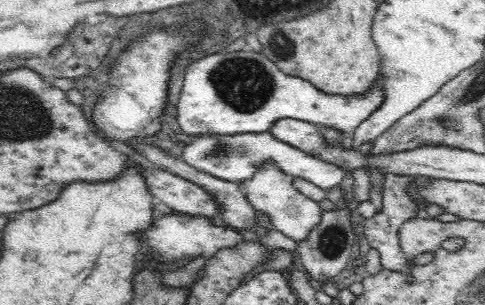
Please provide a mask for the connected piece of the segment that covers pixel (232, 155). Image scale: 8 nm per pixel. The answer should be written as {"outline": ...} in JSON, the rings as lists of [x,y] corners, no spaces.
{"outline":[[[263,132],[262,134],[234,134],[234,136],[204,135],[195,143],[185,146],[183,158],[190,166],[202,172],[239,185],[252,180],[260,170],[260,166],[266,162],[271,162],[279,168],[280,172],[292,178],[303,178],[325,189],[338,188],[346,176],[341,168],[302,152],[299,148],[277,139],[272,133]]]}

